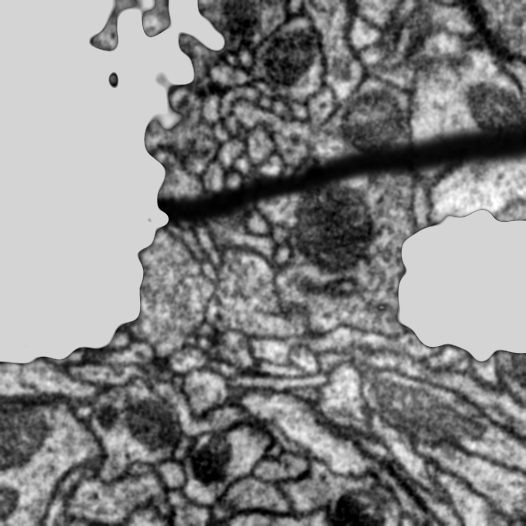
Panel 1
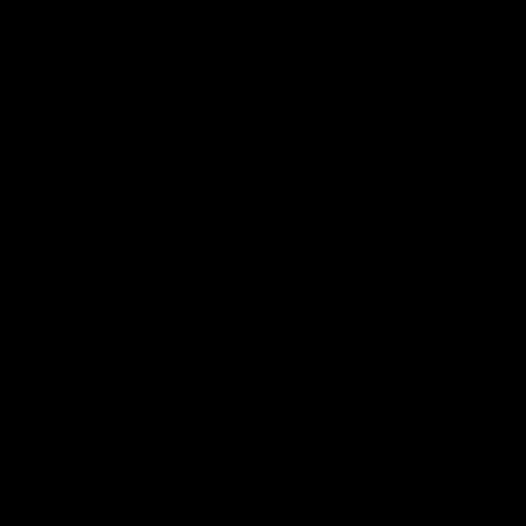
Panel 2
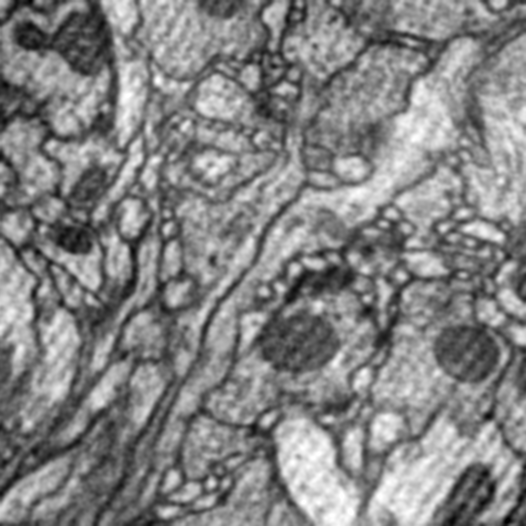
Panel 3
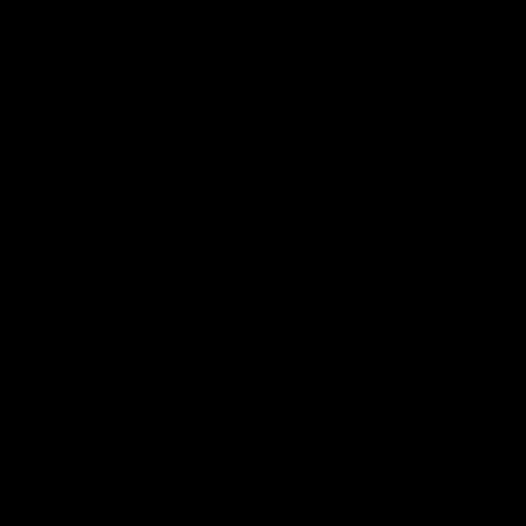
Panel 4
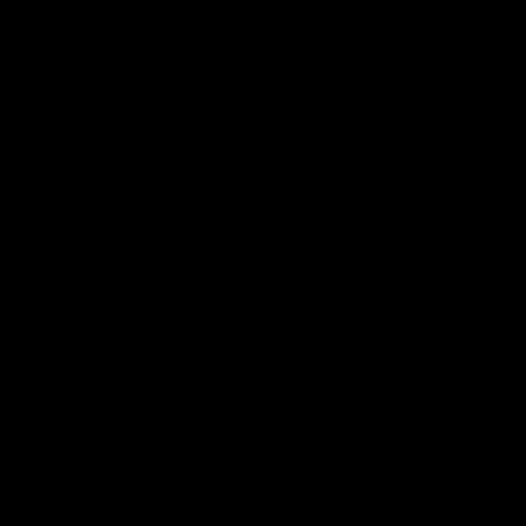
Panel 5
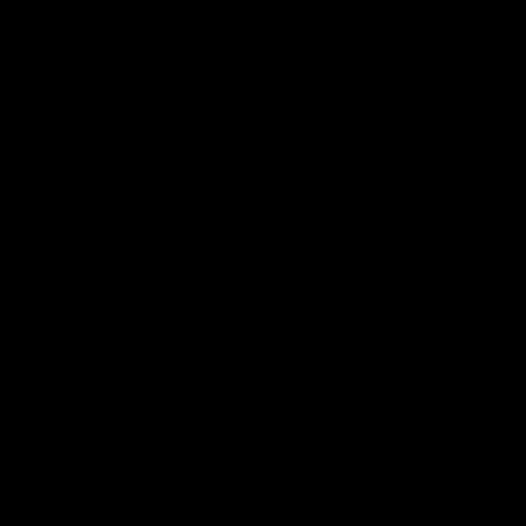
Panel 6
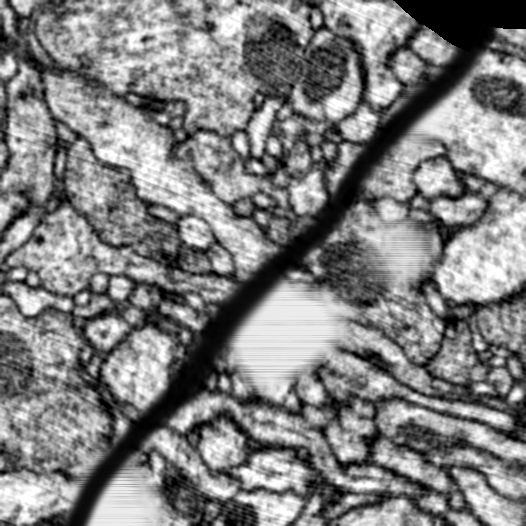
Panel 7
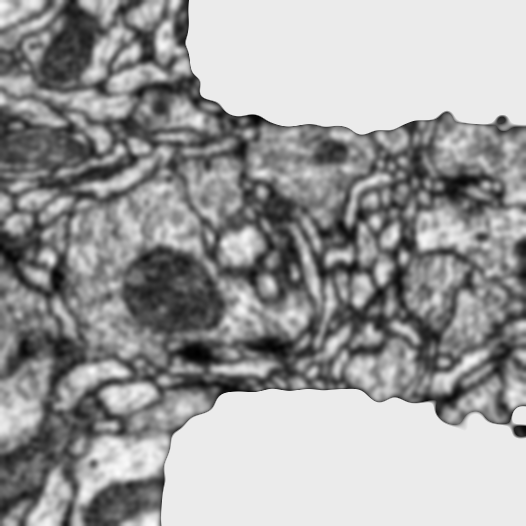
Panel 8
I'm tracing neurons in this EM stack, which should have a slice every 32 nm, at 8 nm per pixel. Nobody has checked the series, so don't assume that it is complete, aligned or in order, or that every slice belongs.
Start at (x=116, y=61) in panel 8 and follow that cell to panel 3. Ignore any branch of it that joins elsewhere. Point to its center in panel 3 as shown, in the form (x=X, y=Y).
(x=72, y=295)

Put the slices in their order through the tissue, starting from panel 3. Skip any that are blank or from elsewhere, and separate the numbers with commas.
3, 7, 1, 8

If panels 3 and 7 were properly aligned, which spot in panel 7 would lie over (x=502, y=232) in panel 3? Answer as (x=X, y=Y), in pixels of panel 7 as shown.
(x=264, y=104)

